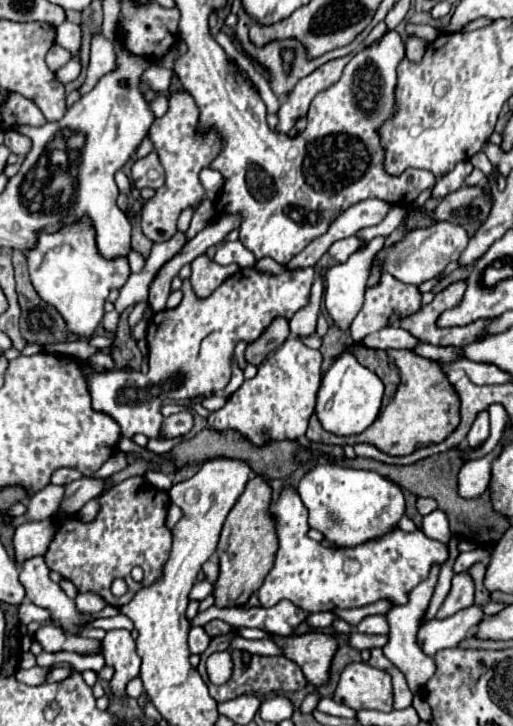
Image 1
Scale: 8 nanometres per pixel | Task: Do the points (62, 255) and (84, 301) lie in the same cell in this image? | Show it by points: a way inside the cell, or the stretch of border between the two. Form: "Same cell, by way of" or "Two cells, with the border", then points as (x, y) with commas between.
Same cell, by way of (74, 278)

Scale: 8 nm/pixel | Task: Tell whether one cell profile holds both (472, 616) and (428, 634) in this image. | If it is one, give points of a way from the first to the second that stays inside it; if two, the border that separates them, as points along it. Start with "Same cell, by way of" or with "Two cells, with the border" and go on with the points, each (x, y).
Same cell, by way of (444, 640)

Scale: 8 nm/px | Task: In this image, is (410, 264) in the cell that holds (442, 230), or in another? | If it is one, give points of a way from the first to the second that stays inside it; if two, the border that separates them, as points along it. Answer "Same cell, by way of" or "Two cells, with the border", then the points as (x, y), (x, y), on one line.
Same cell, by way of (426, 248)

